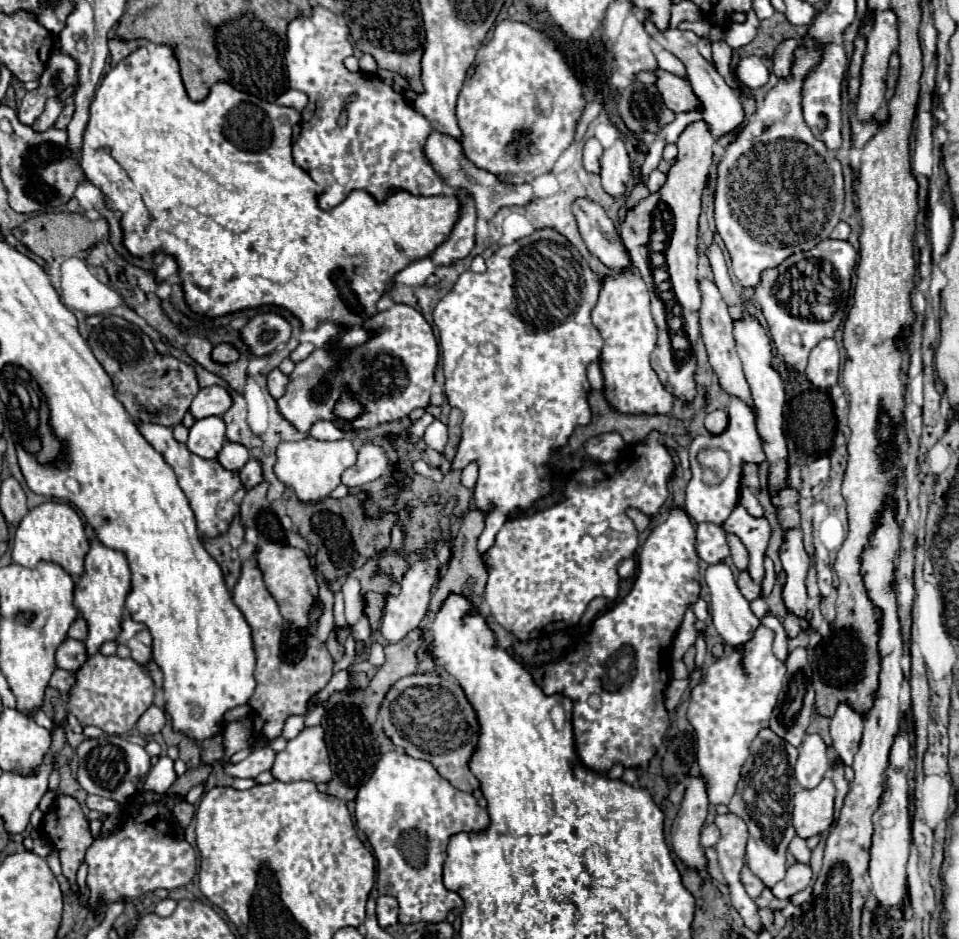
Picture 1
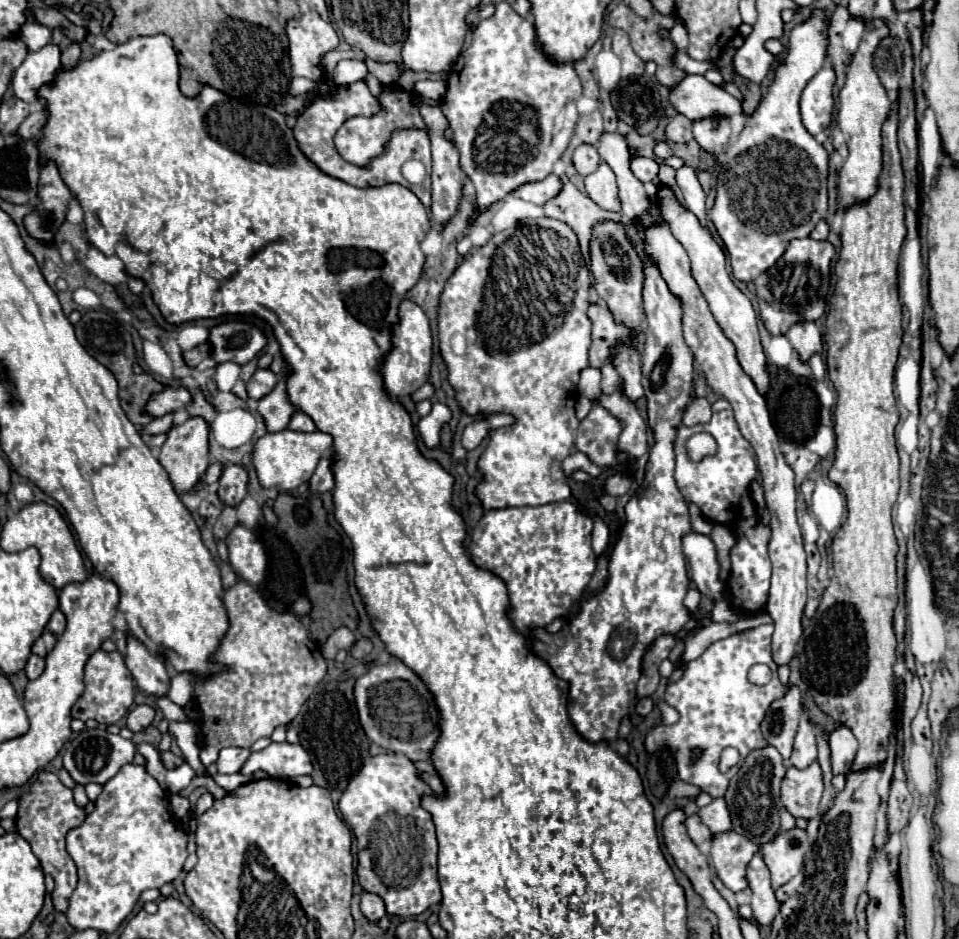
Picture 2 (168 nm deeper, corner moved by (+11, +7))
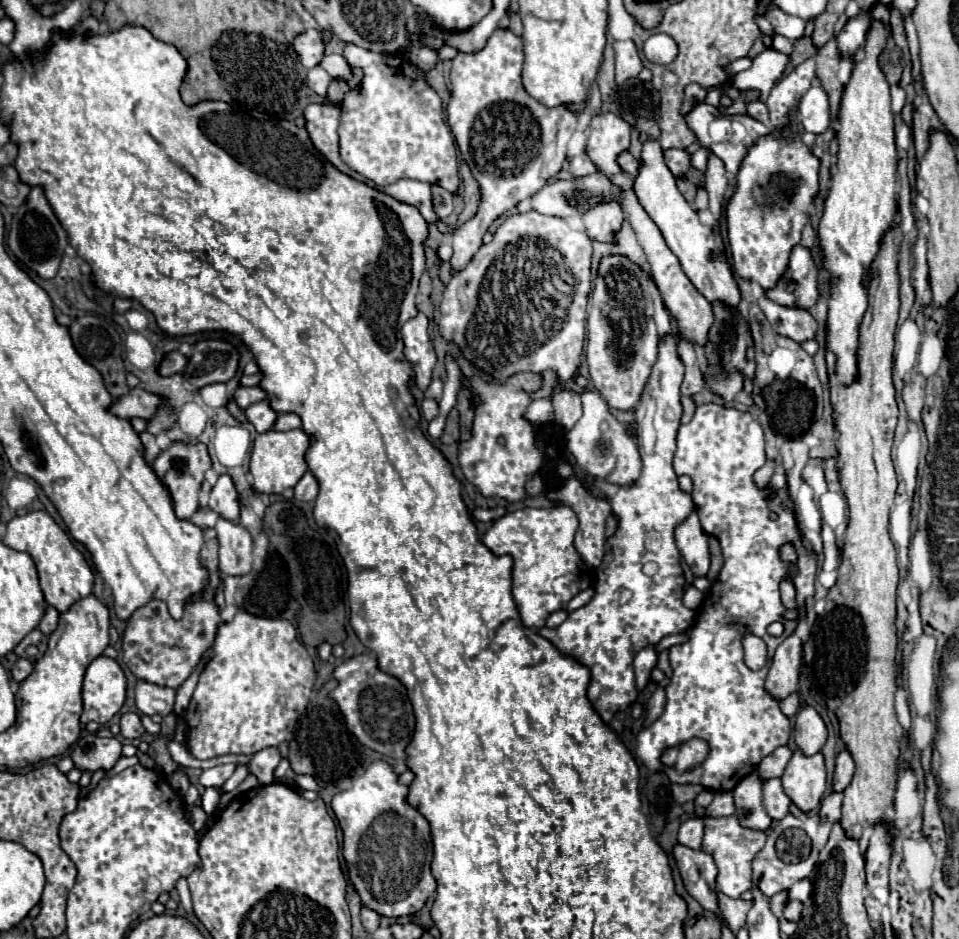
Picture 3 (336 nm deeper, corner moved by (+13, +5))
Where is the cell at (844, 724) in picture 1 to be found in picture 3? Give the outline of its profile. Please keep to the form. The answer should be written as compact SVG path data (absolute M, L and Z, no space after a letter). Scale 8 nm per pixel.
M847 750L839 752L835 758L835 774L833 774L833 790L845 790L855 772L855 762Z

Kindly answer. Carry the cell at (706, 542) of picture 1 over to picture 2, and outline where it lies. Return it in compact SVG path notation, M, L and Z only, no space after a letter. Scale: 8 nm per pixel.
M693 502L689 504L689 514L691 514L691 526L693 526L695 532L699 532L699 534L709 534L711 532L713 524L701 516L701 510Z

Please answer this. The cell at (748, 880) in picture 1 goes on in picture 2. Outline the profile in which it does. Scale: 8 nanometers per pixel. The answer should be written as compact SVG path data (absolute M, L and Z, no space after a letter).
M735 830L713 834L711 838L711 864L719 880L733 892L747 888L745 868L759 852L759 844L743 838Z

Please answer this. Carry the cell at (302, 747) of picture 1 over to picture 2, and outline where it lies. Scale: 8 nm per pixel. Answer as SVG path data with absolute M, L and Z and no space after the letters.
M271 742L265 750L253 752L251 758L247 758L241 774L253 774L255 770L265 770L273 778L295 778L311 774L313 766L309 762L309 754L299 744Z

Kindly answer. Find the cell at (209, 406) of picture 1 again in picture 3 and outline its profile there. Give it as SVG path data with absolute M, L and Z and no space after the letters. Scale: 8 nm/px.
M133 388L127 396L113 402L111 412L117 418L125 418L125 420L131 420L135 416L149 420L151 416L155 416L159 412L159 408L165 402L167 400L159 394L153 394L153 392L147 392L147 390L141 390L141 388Z

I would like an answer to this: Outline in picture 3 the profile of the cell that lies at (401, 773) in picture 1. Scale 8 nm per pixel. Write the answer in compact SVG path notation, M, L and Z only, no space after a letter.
M383 760L373 762L361 776L351 782L351 788L333 796L331 808L343 830L343 858L349 868L349 878L363 900L363 906L373 908L375 912L387 918L411 916L419 912L429 894L435 892L437 882L431 874L433 842L429 832L429 822L407 802L409 786L399 782L399 774Z

